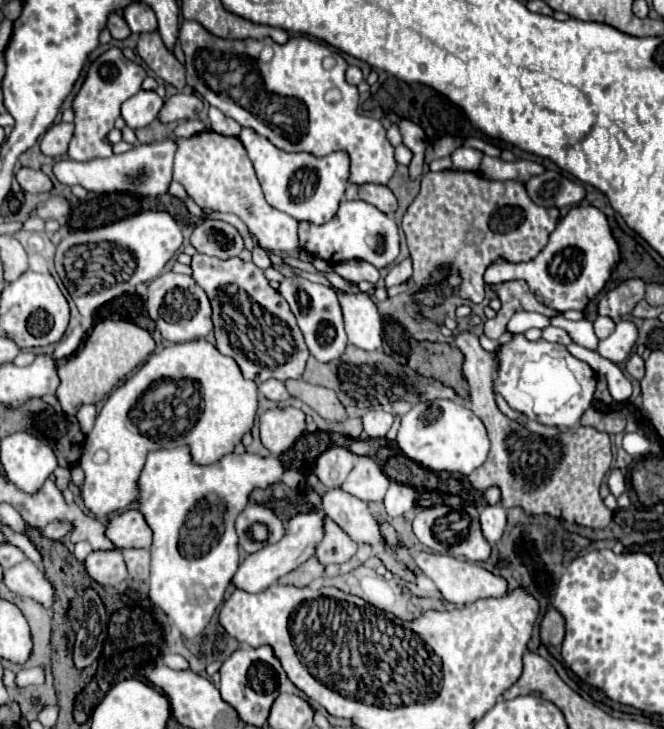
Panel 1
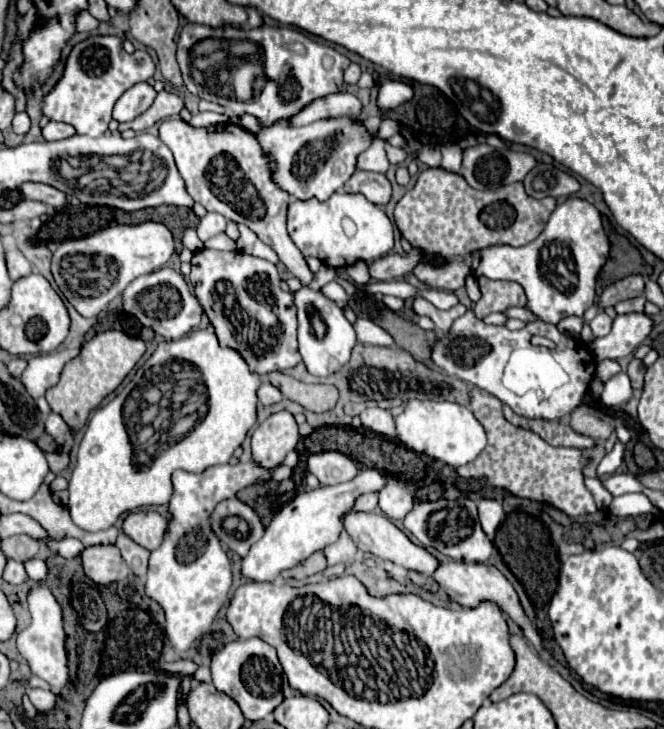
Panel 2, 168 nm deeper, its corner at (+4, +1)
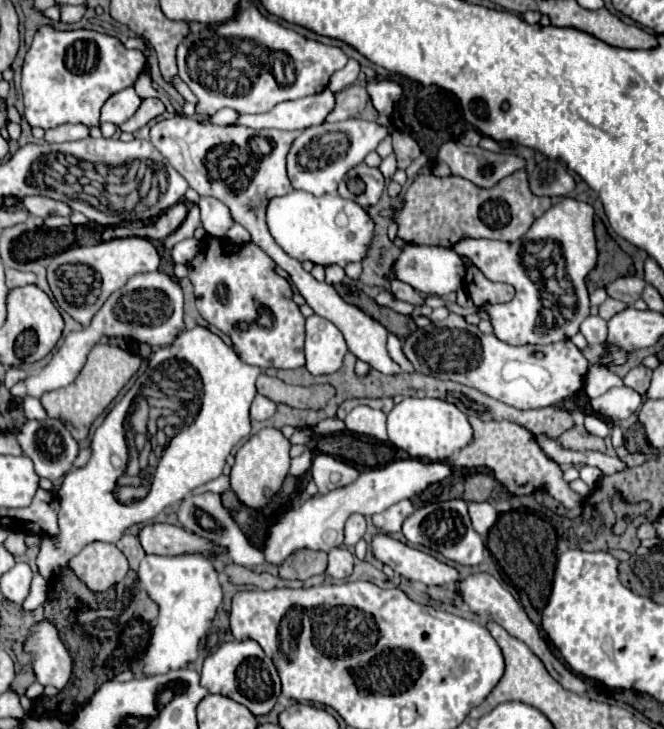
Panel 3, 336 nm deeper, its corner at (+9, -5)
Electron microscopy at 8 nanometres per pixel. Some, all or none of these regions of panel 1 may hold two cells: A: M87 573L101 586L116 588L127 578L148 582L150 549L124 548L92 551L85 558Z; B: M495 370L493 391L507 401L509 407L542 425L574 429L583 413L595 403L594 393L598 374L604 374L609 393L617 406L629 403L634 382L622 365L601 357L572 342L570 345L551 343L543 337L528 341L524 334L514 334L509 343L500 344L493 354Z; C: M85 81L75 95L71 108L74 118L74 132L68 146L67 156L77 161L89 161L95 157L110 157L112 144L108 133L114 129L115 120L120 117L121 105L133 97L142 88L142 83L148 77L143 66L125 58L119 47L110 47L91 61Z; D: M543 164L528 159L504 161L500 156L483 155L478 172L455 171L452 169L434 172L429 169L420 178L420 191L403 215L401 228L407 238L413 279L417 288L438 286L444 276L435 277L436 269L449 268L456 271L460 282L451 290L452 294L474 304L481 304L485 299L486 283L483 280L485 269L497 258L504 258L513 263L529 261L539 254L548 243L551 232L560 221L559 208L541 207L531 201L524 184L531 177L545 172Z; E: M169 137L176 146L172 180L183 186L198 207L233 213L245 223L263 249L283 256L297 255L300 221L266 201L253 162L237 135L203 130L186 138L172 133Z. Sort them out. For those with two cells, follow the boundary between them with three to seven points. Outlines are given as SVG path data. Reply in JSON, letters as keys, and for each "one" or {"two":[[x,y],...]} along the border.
{"A":{"two":[[120,549],[124,563],[130,577]]},"B":{"two":[[567,346],[566,348],[575,357],[586,362],[598,373]]},"C":"one","D":{"two":[[477,172],[485,179],[516,179],[523,184]]},"E":"one"}

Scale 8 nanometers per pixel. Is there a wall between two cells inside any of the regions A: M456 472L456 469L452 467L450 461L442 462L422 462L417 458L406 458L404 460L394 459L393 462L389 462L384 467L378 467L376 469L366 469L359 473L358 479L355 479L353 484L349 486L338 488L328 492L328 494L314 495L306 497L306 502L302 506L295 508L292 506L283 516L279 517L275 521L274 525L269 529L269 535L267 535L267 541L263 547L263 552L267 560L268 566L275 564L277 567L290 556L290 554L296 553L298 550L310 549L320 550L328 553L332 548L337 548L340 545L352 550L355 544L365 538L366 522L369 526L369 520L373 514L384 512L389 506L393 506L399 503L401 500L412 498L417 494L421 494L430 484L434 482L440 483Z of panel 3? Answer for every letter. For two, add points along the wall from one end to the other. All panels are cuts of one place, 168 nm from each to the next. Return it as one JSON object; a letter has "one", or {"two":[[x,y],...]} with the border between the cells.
{"A":{"two":[[368,518],[361,513],[355,512],[345,521],[343,526],[343,544]]}}

